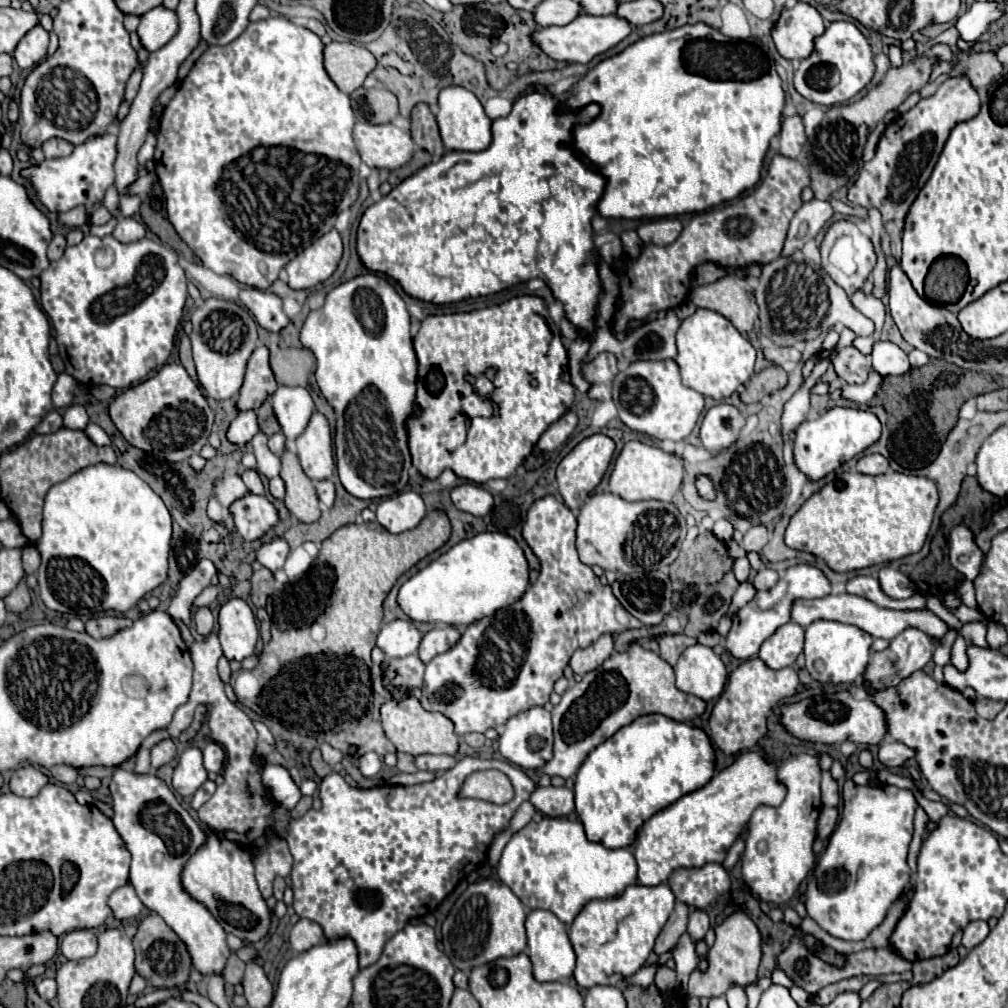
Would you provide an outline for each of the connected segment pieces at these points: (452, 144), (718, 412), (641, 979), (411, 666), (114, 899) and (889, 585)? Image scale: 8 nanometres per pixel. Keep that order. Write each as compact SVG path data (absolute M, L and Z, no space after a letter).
M448 86L438 96L438 104L440 110L436 114L436 120L440 126L442 143L447 151L482 152L490 146L492 120L486 116L484 106L478 98L474 98L474 94L470 94L470 90L462 90L462 86Z
M726 402L712 406L706 412L702 426L700 426L700 440L702 440L704 450L732 448L736 444L738 432L744 424L746 424L744 414L738 408L726 404Z
M656 963L642 967L632 976L632 978L624 980L624 982L622 982L622 987L629 986L630 984L638 984L644 987L649 986L654 982L654 976L658 970L657 968L658 966Z
M404 656L388 660L388 668L384 670L384 688L388 692L396 688L414 690L424 684L424 668L426 664L418 656Z
M130 884L118 888L110 898L108 898L108 906L112 908L112 916L116 920L130 920L136 918L142 910L142 902L136 896L134 888Z
M884 566L880 570L880 586L890 598L896 600L904 600L916 594L914 582L908 576L904 576L900 570L894 570L890 566Z

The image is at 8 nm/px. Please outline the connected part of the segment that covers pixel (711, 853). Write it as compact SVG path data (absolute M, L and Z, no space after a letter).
M744 752L738 760L718 772L704 788L682 796L672 806L646 820L636 834L632 852L638 866L638 886L658 886L668 882L678 868L702 868L710 862L722 864L728 848L748 824L760 804L778 806L786 788L776 782L776 766L768 764L760 752Z

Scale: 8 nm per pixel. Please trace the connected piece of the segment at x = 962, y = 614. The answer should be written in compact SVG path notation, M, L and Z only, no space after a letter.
M960 606L958 610L954 610L954 614L958 616L960 622L984 622L984 614L978 608L968 608L968 606Z

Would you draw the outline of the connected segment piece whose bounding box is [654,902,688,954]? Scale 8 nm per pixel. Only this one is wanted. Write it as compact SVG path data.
M676 902L666 926L662 928L662 932L656 938L654 952L662 954L662 952L674 948L676 942L680 940L680 936L686 932L686 924L688 924L688 906L684 902Z

